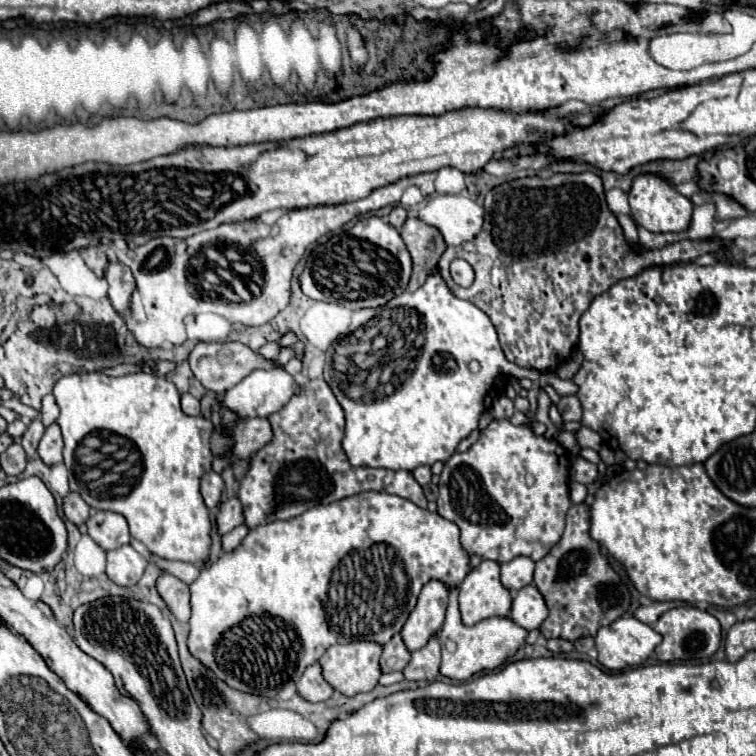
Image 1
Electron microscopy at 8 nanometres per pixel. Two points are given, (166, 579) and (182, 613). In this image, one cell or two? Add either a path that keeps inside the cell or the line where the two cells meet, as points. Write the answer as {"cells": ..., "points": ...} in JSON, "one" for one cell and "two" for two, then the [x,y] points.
{"cells":"one","points":[[172,596]]}

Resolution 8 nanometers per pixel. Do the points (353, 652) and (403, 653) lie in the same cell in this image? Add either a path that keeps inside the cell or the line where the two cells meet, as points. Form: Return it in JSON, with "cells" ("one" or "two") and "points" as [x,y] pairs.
{"cells":"two","points":[[382,673],[380,669],[379,660],[383,651],[383,647]]}

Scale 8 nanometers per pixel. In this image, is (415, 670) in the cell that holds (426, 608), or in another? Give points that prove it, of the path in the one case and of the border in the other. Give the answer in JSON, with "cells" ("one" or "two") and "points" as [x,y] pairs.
{"cells":"two","points":[[411,653],[426,646],[429,640],[436,635]]}

